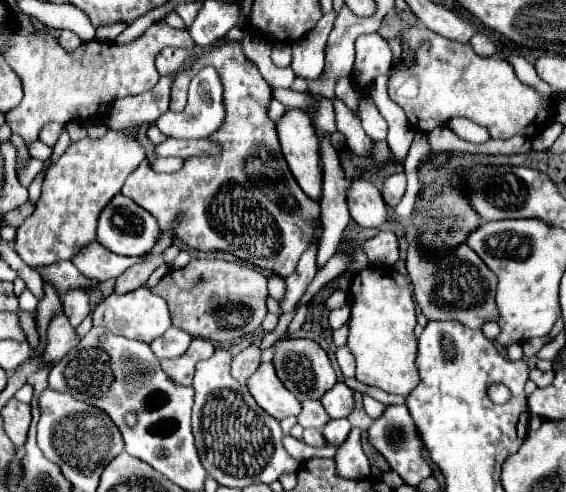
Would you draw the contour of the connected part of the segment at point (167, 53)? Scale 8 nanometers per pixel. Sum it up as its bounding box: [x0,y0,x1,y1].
[122,41,320,277]

